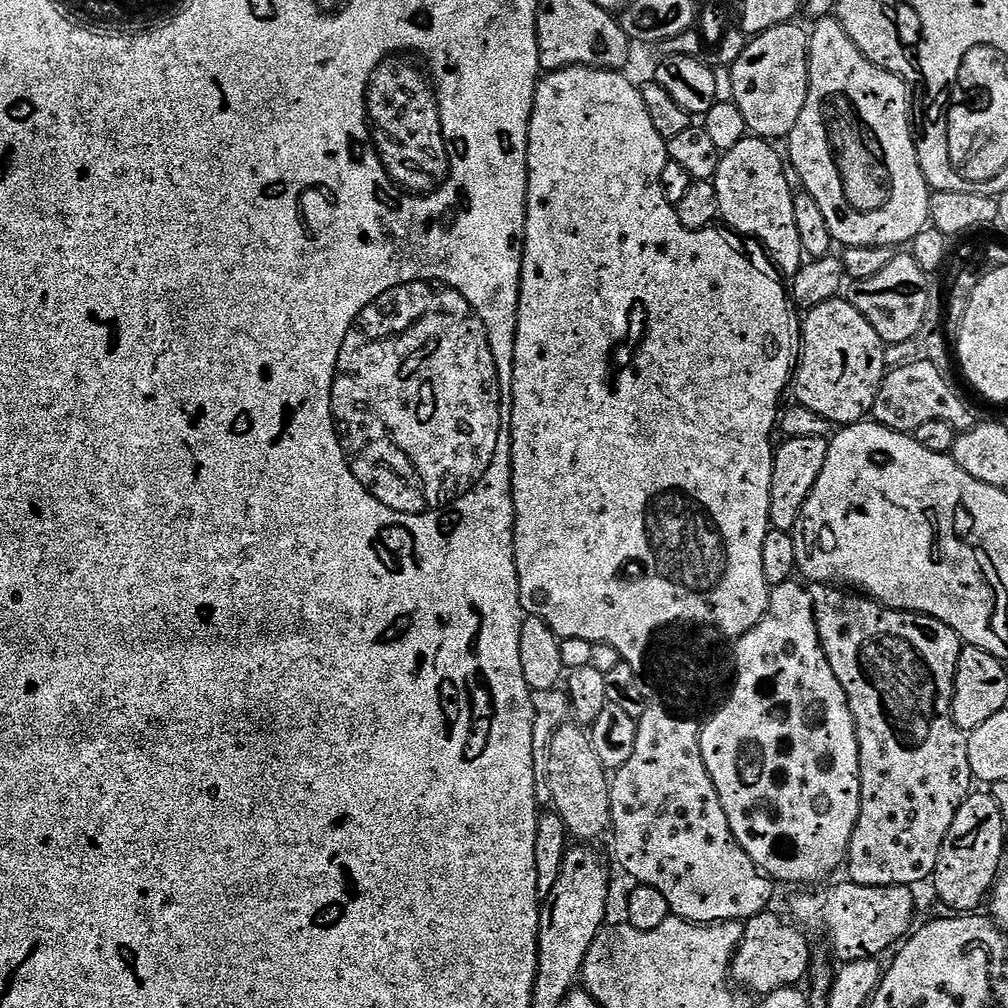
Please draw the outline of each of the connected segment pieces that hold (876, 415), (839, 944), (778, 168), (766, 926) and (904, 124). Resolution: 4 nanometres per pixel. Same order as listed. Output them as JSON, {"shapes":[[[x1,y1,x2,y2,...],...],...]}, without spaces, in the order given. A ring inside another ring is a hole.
{"shapes":[[[923,358,909,360,885,371,884,381,878,390,878,398,874,398,870,416,877,424,895,432,909,434,915,434,922,422,950,422,957,433,967,432,978,422,977,417,972,417,967,402,960,400,959,394,952,389,943,370,934,361]],[[851,882,843,883,829,883,824,886,829,888,801,891,804,893,792,900,793,917,791,916,801,929,809,933,821,928,828,939,826,944,831,955,841,965,880,958,887,948,895,949,913,931,916,896,911,887,858,886],[820,890,821,892,816,892]],[[763,138,738,142,734,150,721,155,714,183,718,190,719,219,744,236,757,236,776,259,775,267,780,267,785,277,795,276,806,255,794,222,794,193,786,184,783,163,771,143]],[[765,910,751,916,744,924,742,942,736,948,736,957,732,959,730,976,739,987,757,997,763,998,771,992,799,985,799,980,803,976,805,979,812,967,814,948,808,945,809,937,795,923,785,920,775,916,772,910]],[[820,18,815,21,816,24,810,28,810,35,808,37,808,97,806,98,806,106,802,106,802,114,798,114,798,122,794,126,794,130,787,136,790,144,790,158,794,167,801,175,801,182,803,184,803,191,808,192,813,196,814,201,818,202,818,207,822,210,822,215,826,218,826,223,830,228,830,234,833,241,837,245,849,248,850,246,886,246,887,248,896,248,904,244,904,246,911,245,912,239,924,228,929,227,930,221,928,215,930,214,930,202,932,201,932,192,929,189,926,178,922,178,922,170,918,166,918,150,916,149,917,137,914,135,914,128,912,132,912,104,908,101,908,92,910,92,909,85,905,84,901,76,895,76,893,72,887,72,886,69,880,68,874,62,870,62,862,54,862,50,858,50,858,46,854,46,854,42,850,38,850,34,846,34,846,30,840,25,839,19,836,18]]]}

